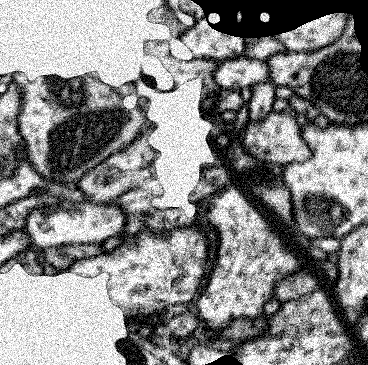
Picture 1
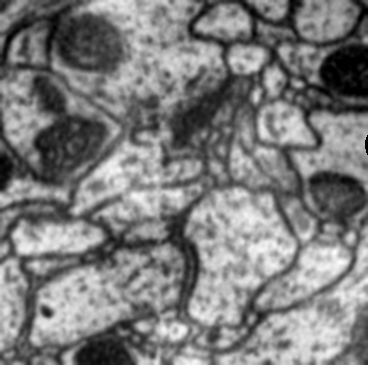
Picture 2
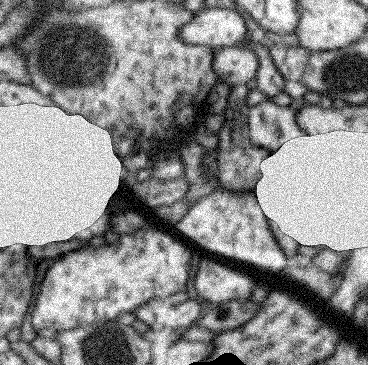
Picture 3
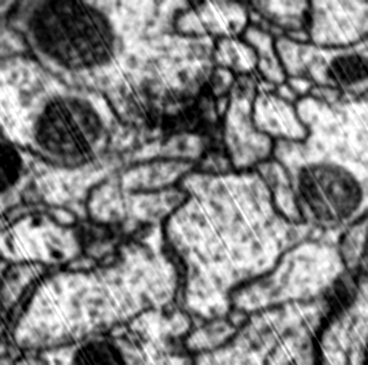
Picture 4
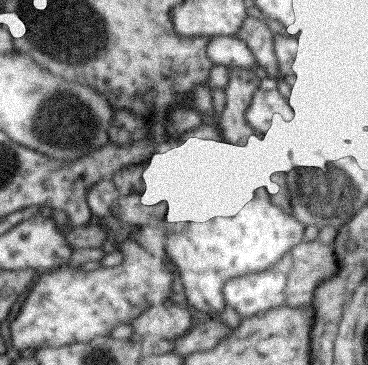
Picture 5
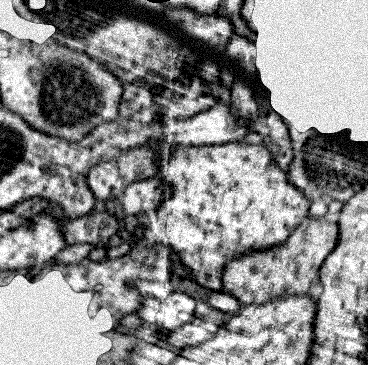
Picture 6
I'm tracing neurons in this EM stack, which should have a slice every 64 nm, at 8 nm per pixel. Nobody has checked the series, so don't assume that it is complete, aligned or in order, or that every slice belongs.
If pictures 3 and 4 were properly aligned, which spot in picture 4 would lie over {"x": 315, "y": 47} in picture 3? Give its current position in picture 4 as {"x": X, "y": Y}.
{"x": 318, "y": 42}

